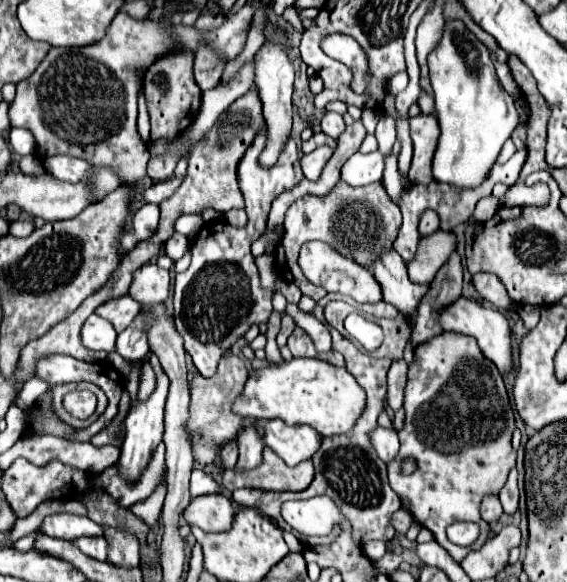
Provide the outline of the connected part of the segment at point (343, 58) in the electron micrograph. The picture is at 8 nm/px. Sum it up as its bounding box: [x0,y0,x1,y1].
[321,33,367,93]

